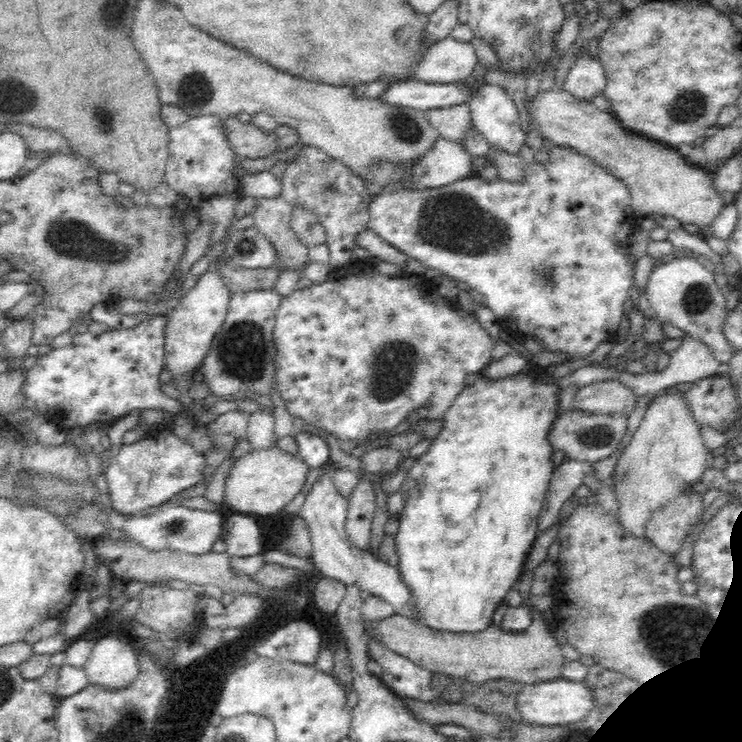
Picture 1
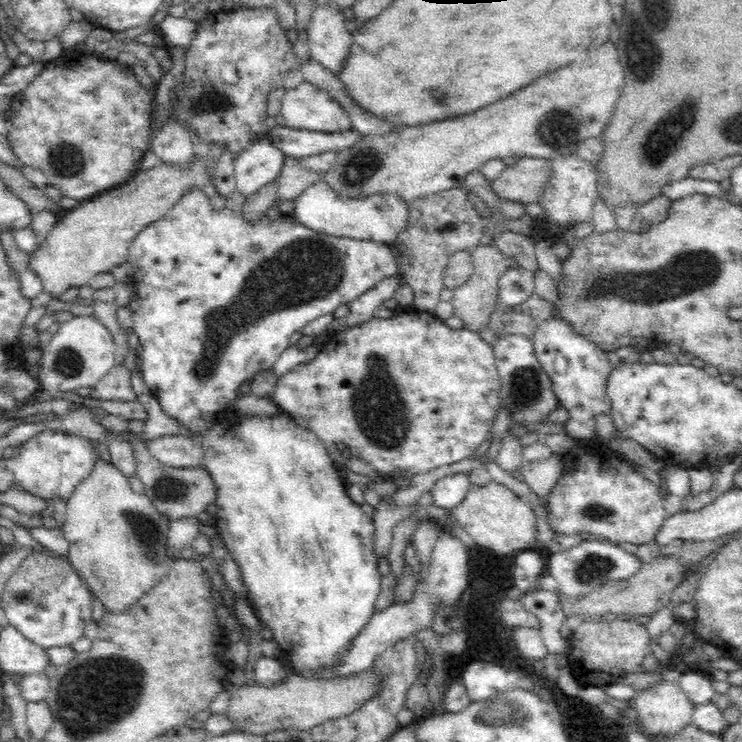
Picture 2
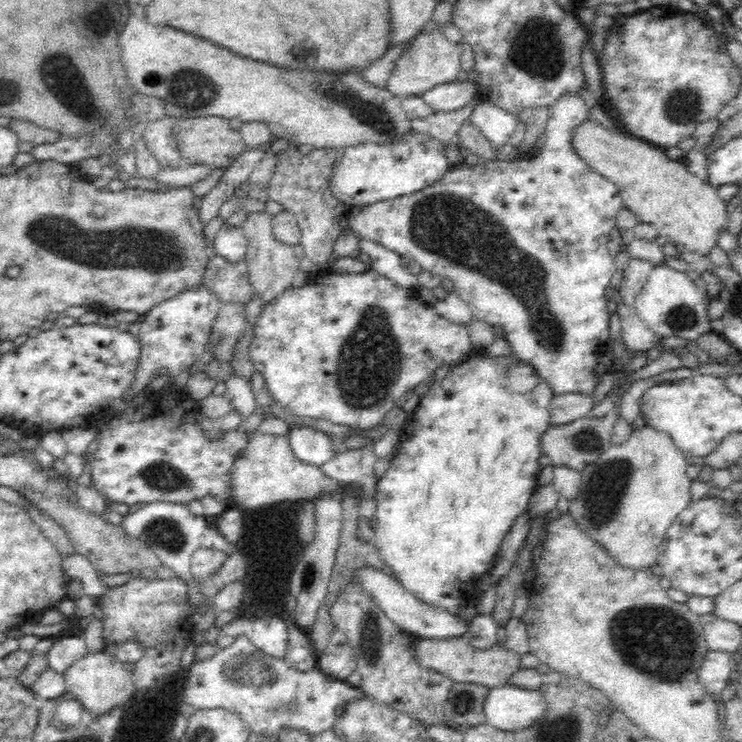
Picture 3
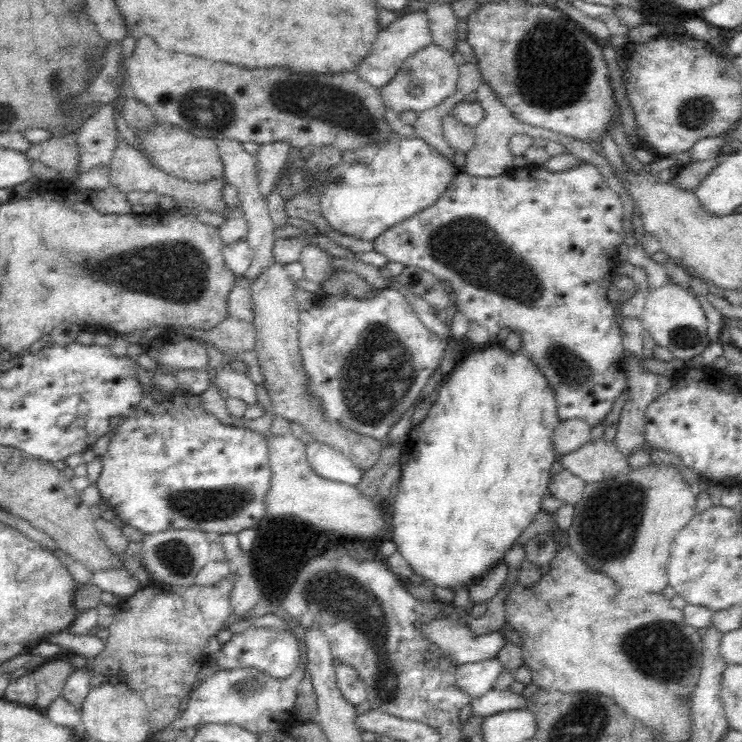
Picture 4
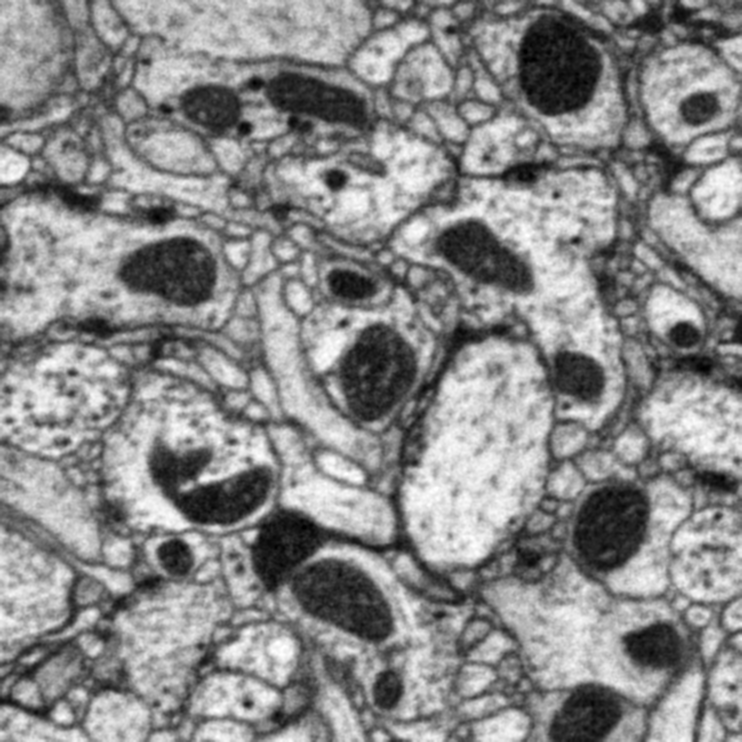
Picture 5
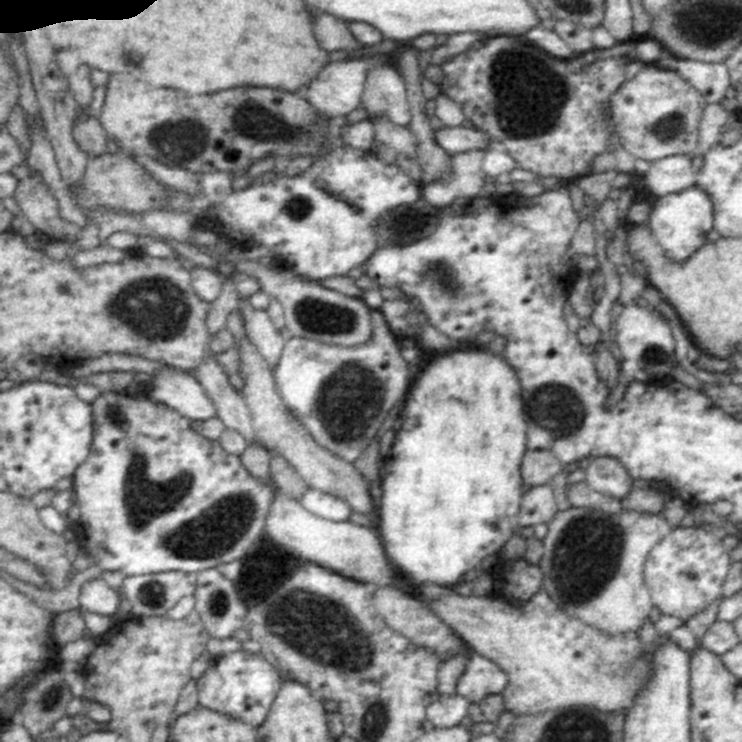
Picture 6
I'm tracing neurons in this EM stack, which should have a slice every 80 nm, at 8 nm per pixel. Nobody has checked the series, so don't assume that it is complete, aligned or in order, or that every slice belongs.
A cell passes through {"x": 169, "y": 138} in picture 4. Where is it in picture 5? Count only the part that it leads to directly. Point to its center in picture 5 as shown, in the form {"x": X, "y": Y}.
{"x": 164, "y": 144}

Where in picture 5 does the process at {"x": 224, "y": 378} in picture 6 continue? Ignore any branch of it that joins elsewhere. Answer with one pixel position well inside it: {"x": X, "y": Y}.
{"x": 264, "y": 389}

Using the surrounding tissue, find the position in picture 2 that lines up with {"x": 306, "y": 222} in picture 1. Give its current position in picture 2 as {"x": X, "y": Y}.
{"x": 456, "y": 265}

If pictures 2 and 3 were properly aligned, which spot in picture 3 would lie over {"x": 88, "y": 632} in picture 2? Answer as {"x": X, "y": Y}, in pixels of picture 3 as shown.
{"x": 666, "y": 583}

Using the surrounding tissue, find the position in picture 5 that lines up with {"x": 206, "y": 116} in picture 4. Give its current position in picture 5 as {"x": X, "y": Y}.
{"x": 206, "y": 116}

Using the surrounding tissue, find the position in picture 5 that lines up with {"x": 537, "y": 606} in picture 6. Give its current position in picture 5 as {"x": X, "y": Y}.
{"x": 559, "y": 579}

